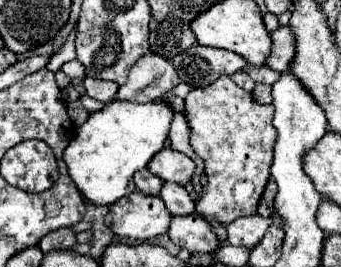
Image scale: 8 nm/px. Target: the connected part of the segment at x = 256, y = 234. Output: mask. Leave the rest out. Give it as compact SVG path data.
M250 215L236 219L234 223L226 225L228 231L228 243L230 245L242 245L246 249L254 249L266 235L268 227L272 225L272 217L264 219L260 215Z

